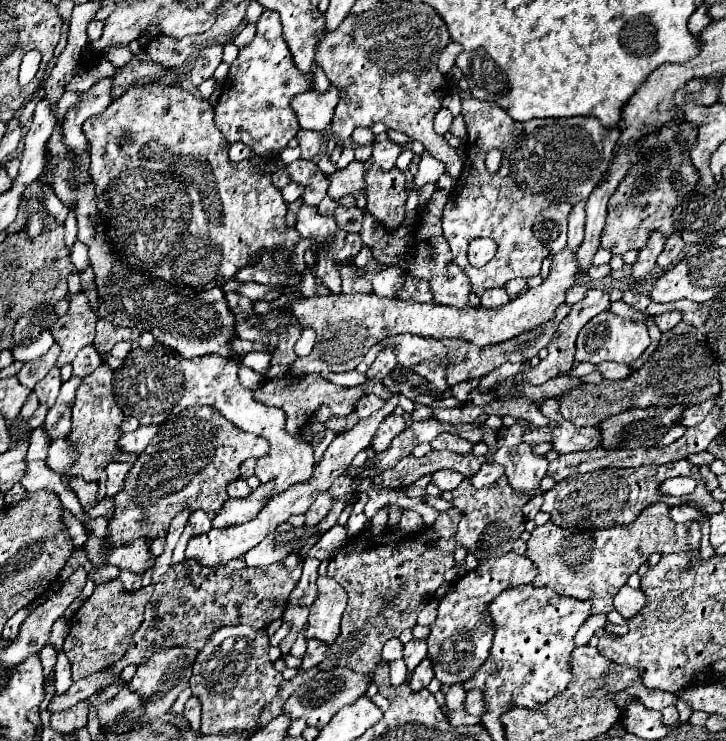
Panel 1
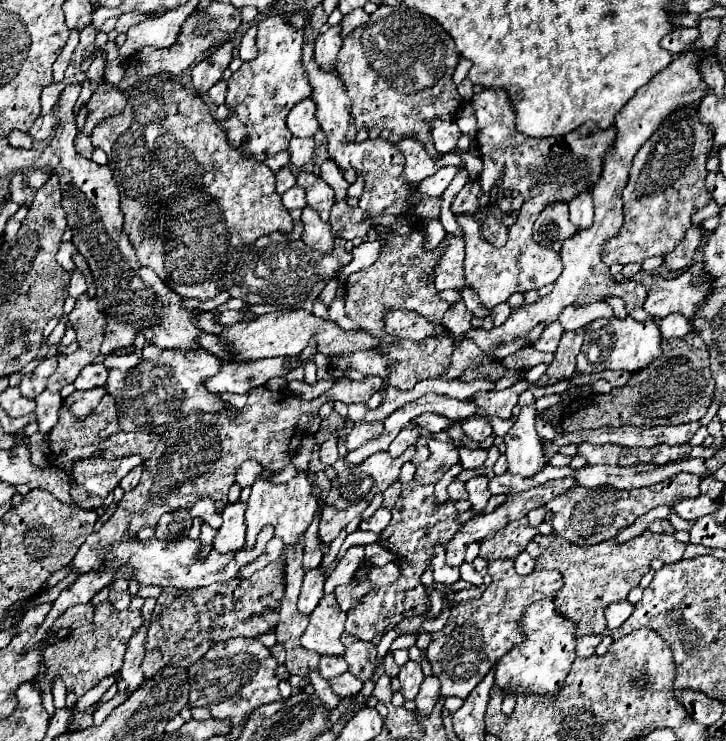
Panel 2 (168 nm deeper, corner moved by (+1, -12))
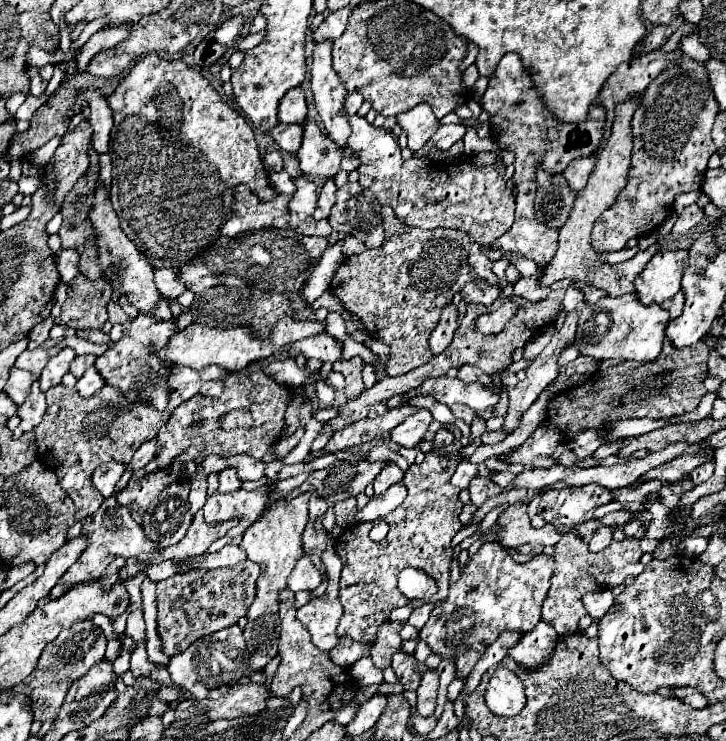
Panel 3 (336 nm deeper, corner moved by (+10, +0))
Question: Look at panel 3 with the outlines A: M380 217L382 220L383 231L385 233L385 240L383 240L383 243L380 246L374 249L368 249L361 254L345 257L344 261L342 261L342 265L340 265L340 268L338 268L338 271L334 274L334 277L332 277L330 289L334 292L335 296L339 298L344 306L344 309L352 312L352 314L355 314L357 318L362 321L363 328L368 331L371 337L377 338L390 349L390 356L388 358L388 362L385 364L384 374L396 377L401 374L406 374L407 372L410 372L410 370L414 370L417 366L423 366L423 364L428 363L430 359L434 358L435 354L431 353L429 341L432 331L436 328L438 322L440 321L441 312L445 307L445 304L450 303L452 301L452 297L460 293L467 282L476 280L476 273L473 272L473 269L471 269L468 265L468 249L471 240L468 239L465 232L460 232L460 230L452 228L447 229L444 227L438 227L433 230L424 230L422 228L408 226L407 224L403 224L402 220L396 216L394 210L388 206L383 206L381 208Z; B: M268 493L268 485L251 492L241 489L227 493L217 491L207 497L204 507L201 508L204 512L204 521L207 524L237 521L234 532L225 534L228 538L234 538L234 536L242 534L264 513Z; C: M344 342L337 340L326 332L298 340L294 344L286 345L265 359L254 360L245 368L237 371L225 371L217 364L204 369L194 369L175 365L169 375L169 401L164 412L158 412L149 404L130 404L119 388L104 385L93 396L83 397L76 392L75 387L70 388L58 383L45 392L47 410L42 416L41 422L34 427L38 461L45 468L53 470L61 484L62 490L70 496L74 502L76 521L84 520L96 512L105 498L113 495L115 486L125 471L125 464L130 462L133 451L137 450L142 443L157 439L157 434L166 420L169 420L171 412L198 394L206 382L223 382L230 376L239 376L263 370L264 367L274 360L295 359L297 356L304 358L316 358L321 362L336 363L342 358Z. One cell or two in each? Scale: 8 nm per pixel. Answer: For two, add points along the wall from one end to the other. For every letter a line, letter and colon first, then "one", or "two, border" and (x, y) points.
A: one
B: one
C: two, border (124, 465), (112, 459), (102, 462), (91, 473), (93, 485), (104, 498)

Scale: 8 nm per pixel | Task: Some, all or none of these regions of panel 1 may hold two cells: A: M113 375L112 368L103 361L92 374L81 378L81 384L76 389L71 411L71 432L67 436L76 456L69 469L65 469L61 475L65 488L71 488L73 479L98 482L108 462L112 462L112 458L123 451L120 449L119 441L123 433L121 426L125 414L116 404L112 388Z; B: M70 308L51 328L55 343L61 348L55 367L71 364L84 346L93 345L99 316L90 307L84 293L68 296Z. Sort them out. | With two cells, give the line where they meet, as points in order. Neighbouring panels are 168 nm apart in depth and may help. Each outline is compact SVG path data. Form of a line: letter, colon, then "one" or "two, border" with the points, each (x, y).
A: one
B: one

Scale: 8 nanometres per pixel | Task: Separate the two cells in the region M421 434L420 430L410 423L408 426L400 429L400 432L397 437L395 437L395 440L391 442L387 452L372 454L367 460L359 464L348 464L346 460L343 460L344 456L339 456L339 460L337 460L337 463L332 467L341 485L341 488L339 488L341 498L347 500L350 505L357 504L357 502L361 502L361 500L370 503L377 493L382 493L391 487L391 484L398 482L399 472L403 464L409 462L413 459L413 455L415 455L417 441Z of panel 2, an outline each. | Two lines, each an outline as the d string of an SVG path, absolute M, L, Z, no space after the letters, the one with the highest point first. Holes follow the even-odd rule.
M412 423L408 424L408 426L404 426L400 429L395 440L391 442L388 450L389 455L391 455L392 458L399 458L409 447L416 447L421 434L420 430Z
M409 447L399 458L392 458L388 451L379 452L359 464L348 464L343 460L344 456L339 456L332 467L341 485L341 498L350 505L361 500L370 503L377 493L382 493L399 481L403 464L413 459L415 452L416 447Z

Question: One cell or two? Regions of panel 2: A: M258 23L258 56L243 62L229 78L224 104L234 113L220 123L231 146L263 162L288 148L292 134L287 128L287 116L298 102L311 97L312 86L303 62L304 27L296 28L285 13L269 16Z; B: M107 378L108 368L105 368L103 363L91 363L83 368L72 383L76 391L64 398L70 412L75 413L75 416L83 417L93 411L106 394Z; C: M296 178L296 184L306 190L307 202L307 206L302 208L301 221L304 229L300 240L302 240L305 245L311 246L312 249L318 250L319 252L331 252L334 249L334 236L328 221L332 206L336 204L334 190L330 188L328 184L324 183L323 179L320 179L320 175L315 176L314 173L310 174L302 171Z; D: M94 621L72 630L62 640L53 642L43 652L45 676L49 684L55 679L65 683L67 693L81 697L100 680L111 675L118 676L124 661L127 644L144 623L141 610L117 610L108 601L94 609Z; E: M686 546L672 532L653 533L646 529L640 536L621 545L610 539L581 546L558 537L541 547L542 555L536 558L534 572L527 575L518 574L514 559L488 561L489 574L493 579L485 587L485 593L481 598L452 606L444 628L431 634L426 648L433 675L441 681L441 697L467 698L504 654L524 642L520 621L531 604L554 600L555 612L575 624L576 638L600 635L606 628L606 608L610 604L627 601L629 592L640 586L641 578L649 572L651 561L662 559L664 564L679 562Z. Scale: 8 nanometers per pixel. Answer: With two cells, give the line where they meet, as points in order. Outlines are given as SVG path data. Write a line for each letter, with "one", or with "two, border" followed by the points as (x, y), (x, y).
A: one
B: two, border (105, 387), (97, 385), (88, 389), (76, 390)
C: two, border (307, 205), (310, 205), (321, 218), (327, 221)
D: one
E: two, border (534, 571), (538, 568), (548, 568), (557, 569), (561, 573), (563, 584), (554, 599)

